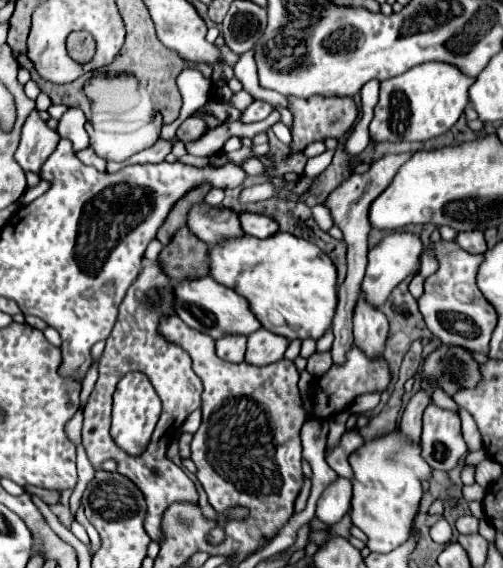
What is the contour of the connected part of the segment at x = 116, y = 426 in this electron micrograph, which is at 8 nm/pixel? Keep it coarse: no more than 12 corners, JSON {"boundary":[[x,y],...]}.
{"boundary":[[141,372],[123,376],[111,436],[129,456],[145,452],[161,400]]}

